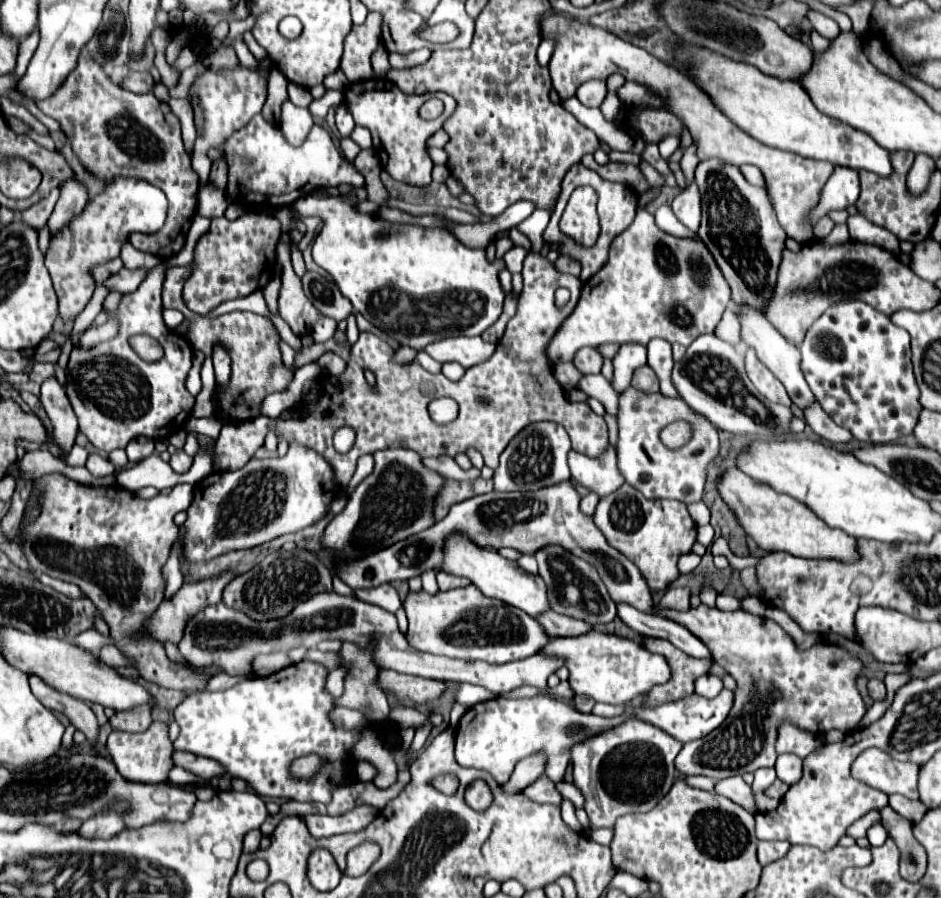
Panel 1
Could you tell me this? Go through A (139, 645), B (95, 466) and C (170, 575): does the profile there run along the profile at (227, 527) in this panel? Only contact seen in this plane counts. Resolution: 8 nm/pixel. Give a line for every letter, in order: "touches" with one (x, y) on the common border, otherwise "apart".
A: touches (191, 499)
B: apart
C: touches (182, 547)

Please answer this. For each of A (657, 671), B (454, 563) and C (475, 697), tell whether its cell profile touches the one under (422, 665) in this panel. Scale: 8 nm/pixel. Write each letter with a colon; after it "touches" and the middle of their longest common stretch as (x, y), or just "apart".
A: touches (555, 655)
B: apart
C: touches (484, 688)

